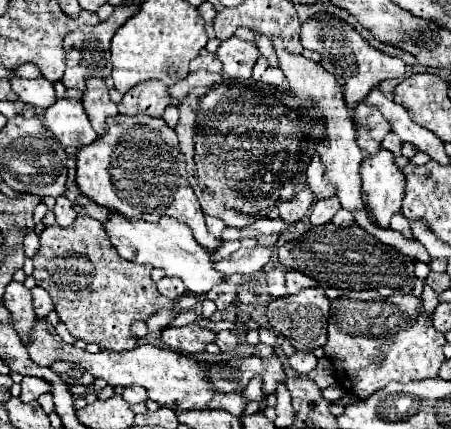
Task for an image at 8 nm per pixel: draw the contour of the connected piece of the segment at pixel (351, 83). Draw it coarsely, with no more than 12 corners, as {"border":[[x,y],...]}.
{"border":[[332,16],[302,24],[302,46],[344,78],[350,110],[406,66]]}

